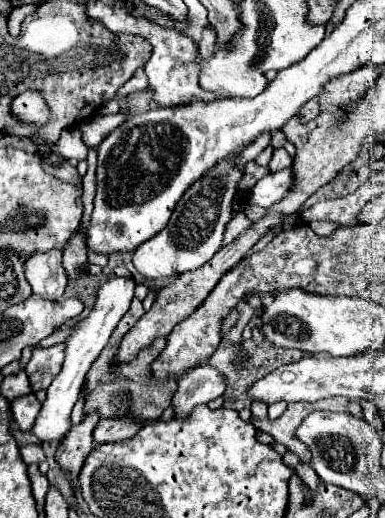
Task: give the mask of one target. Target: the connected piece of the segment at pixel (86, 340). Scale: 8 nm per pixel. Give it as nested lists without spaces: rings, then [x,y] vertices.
[[[108,278],[98,290],[98,298],[96,298],[90,314],[86,318],[78,320],[74,324],[70,336],[64,340],[66,358],[64,358],[62,370],[52,380],[52,384],[48,386],[42,410],[40,410],[36,422],[30,430],[42,444],[44,442],[60,442],[64,438],[64,434],[70,430],[70,426],[72,426],[70,424],[70,412],[72,412],[74,404],[78,402],[78,394],[80,394],[80,386],[84,382],[84,376],[86,376],[90,364],[94,362],[94,358],[98,358],[98,354],[106,346],[112,330],[116,328],[116,324],[120,322],[124,312],[130,308],[130,302],[132,302],[132,290],[130,288],[132,288],[130,278]]]

